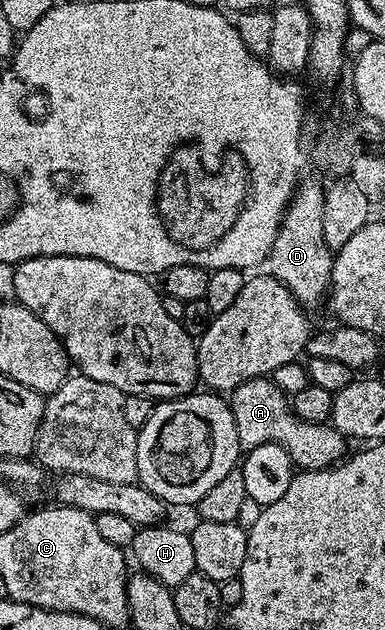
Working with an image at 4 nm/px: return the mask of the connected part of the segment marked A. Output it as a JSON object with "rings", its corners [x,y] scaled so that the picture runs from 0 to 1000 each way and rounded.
{"rings":[[[701,597],[660,598],[655,605],[597,619],[595,641],[605,652],[605,671],[616,671],[616,697],[634,714],[714,702],[740,713],[761,740],[787,748],[855,744],[904,724],[904,702],[891,689],[857,673],[826,675],[782,667],[748,625],[735,624]]]}

